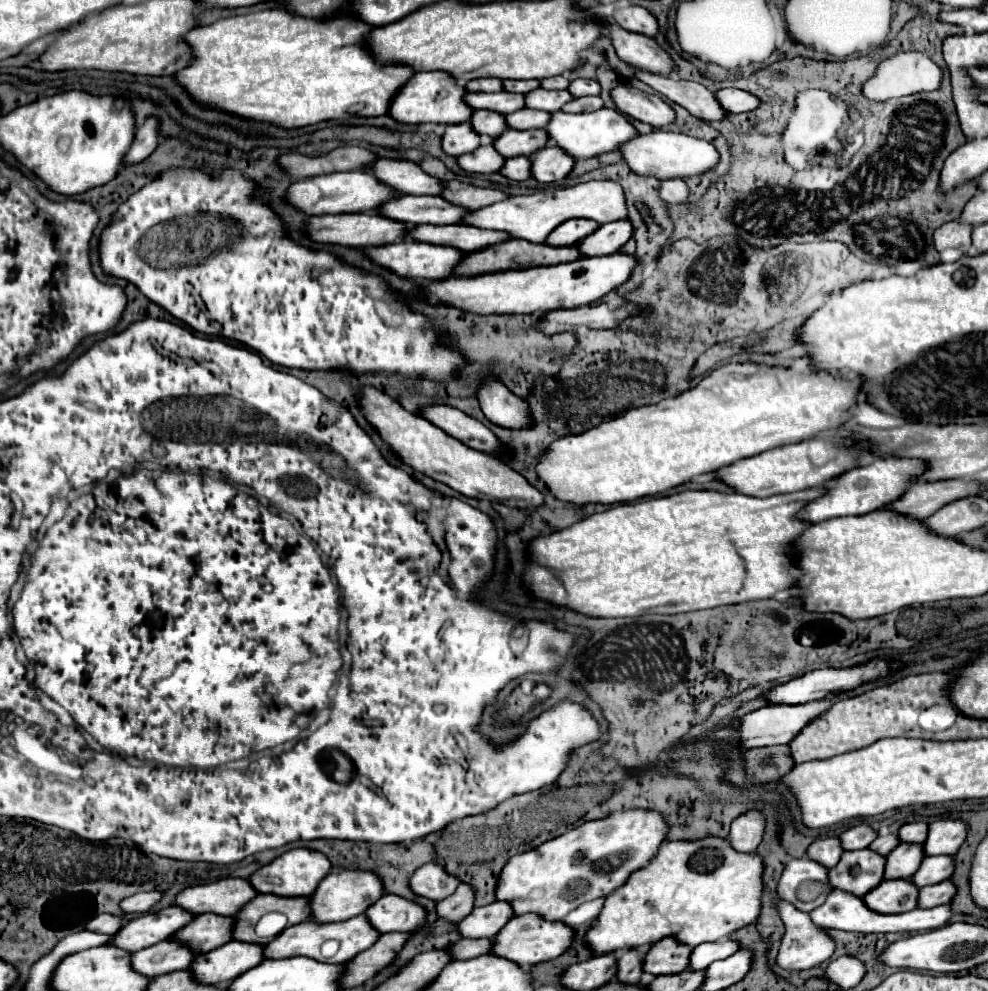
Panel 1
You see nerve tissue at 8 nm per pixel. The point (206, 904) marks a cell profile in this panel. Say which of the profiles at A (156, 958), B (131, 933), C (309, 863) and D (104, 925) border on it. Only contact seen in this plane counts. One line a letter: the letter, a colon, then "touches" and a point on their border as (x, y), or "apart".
A: apart
B: touches (186, 909)
C: touches (253, 886)
D: apart

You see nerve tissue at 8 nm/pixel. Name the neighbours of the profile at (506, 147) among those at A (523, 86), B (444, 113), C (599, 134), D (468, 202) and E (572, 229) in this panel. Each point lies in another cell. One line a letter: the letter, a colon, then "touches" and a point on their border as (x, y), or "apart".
A: apart
B: apart
C: touches (549, 135)
D: apart
E: apart

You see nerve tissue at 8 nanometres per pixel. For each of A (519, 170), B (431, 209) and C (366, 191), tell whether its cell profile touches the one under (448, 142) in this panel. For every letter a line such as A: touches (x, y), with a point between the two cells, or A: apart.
A: apart
B: apart
C: apart

